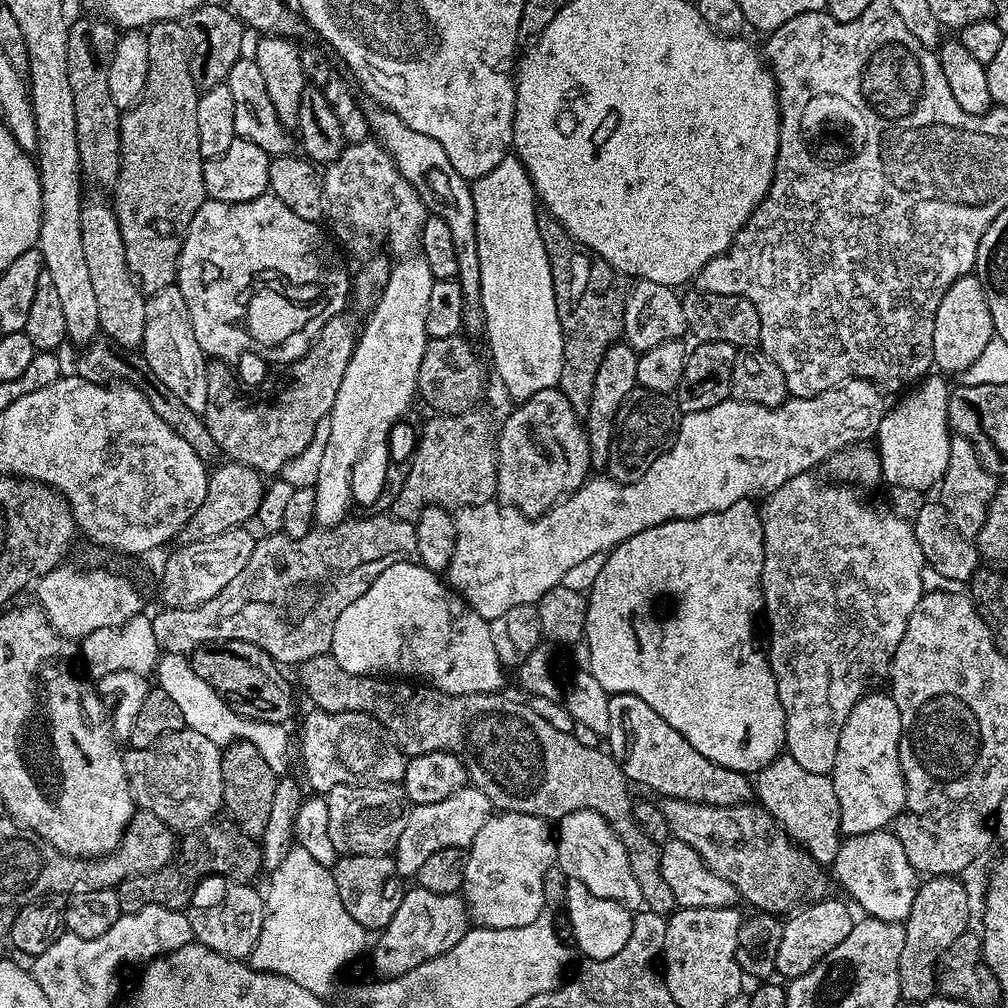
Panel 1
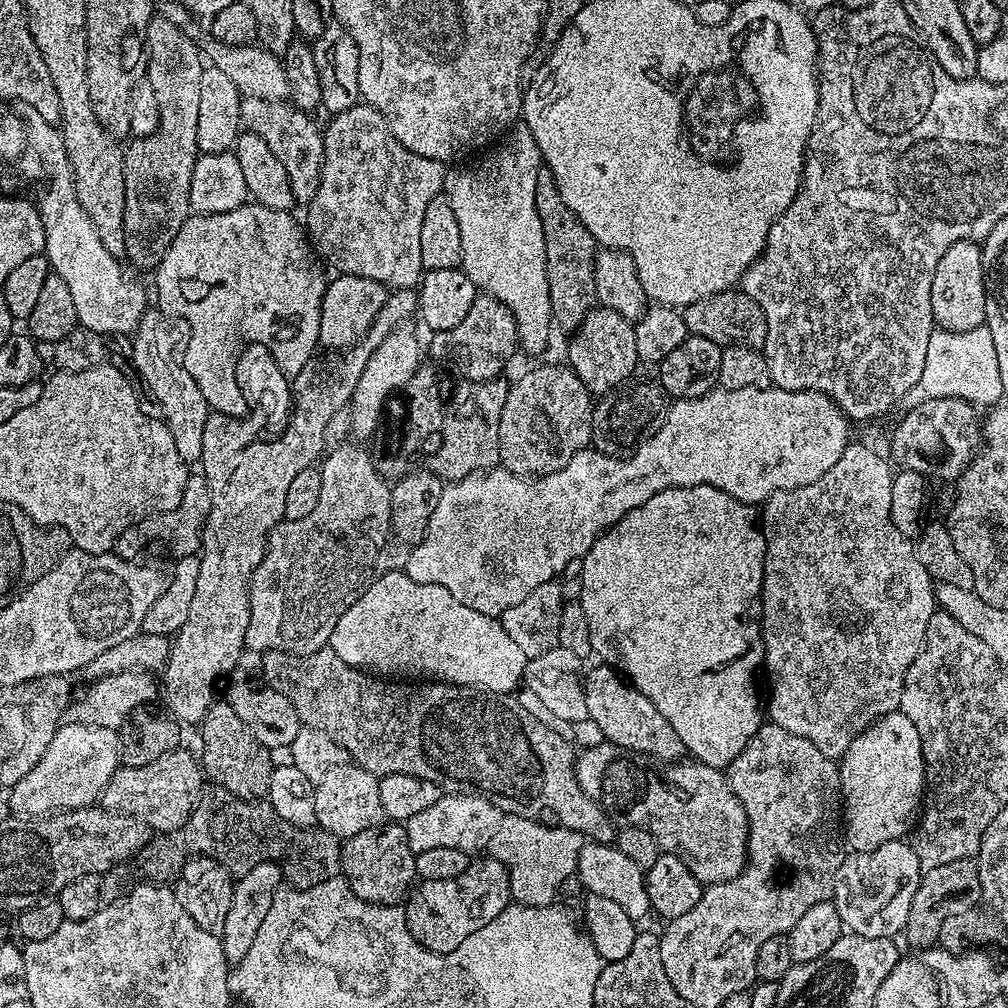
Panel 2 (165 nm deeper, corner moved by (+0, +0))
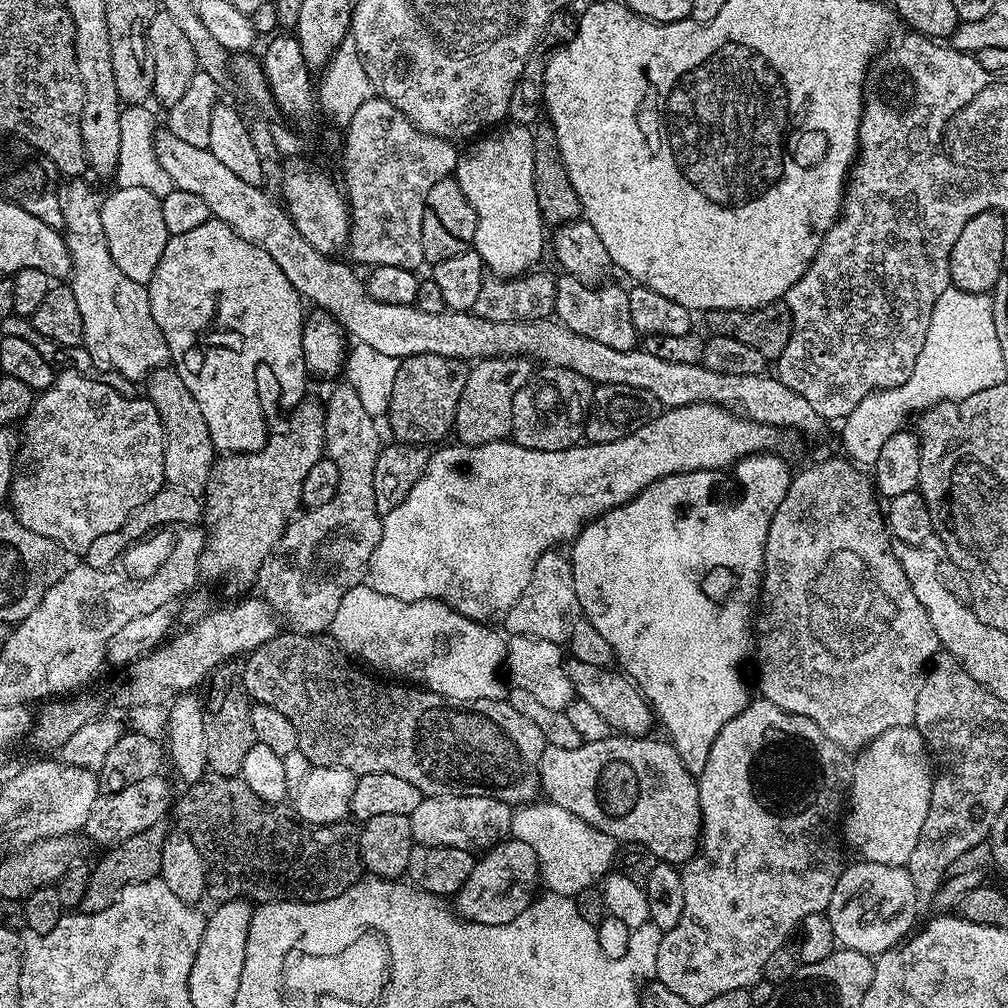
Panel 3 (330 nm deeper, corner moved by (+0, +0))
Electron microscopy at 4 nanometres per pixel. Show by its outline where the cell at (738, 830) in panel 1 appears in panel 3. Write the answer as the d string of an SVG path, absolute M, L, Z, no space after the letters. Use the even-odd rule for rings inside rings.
M610 734L606 738L602 738L602 742L590 742L589 744L582 743L576 749L559 749L558 746L547 745L542 754L542 758L540 759L539 791L543 793L543 795L544 792L548 795L545 796L547 803L562 806L562 810L570 810L570 814L582 818L582 822L586 822L590 826L594 826L606 834L610 834L616 841L623 842L628 846L639 846L646 850L650 850L655 854L657 861L683 866L696 855L702 839L700 786L690 774L690 770L686 770L686 766L682 766L682 758L678 758L678 750L674 750L671 743L665 742L663 739L661 739L662 741L652 739L653 738L645 738L643 736Z

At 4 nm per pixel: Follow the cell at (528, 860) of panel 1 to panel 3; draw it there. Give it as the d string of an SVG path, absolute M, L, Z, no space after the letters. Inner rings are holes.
M533 802L517 807L512 814L511 835L533 848L540 863L543 887L559 896L575 898L582 890L603 881L618 860L618 841L614 837L582 822L582 818L557 804Z

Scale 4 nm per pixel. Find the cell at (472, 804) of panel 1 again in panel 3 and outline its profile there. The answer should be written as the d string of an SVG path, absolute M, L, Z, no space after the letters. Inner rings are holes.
M425 796L414 814L410 816L410 830L416 844L426 846L446 846L454 850L466 850L473 854L483 853L505 839L512 830L513 805L502 802L493 796Z

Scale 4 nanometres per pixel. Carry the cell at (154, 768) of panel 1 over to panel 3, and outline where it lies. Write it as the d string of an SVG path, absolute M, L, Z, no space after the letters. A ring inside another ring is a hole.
M163 775L151 776L142 782L134 782L134 786L126 786L126 790L106 792L97 796L90 810L90 818L86 818L84 823L83 835L96 844L115 846L126 842L126 838L134 838L134 834L142 834L142 830L157 827L167 812L169 815L174 804L174 796L172 800L172 792L164 779Z

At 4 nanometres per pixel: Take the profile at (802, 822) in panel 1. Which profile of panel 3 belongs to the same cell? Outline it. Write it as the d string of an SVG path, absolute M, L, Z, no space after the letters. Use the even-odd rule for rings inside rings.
M763 698L749 699L748 704L722 730L718 730L718 738L714 738L714 746L710 746L710 754L706 757L706 770L698 778L700 786L700 815L702 817L702 839L695 856L683 865L680 877L686 902L682 906L682 918L678 918L678 926L664 933L662 946L658 946L656 955L655 979L664 984L678 998L690 1002L694 1006L703 1006L717 996L729 990L751 989L753 984L764 975L764 967L774 950L785 947L788 935L795 933L804 919L815 912L824 912L830 898L834 894L834 886L838 886L838 878L846 867L844 860L845 845L842 843L842 813L846 808L846 793L852 783L852 766L854 760L849 749L838 746L838 742L830 742L810 718L802 718L802 714L792 714L776 706L774 702Z

